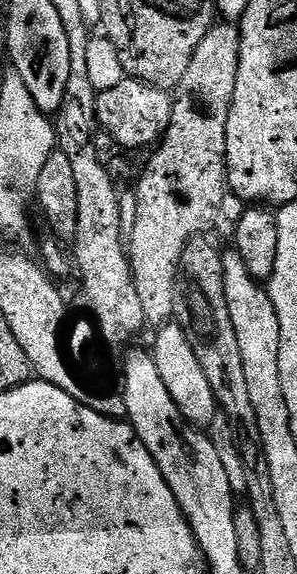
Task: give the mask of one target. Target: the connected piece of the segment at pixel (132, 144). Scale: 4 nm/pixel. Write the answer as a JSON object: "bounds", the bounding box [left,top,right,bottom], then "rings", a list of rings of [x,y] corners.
{"bounds":[98,79,174,149],"rings":[[[125,79],[116,87],[98,94],[98,125],[116,138],[119,146],[126,149],[142,149],[162,140],[170,126],[174,102],[165,89],[157,89],[145,81]]]}

